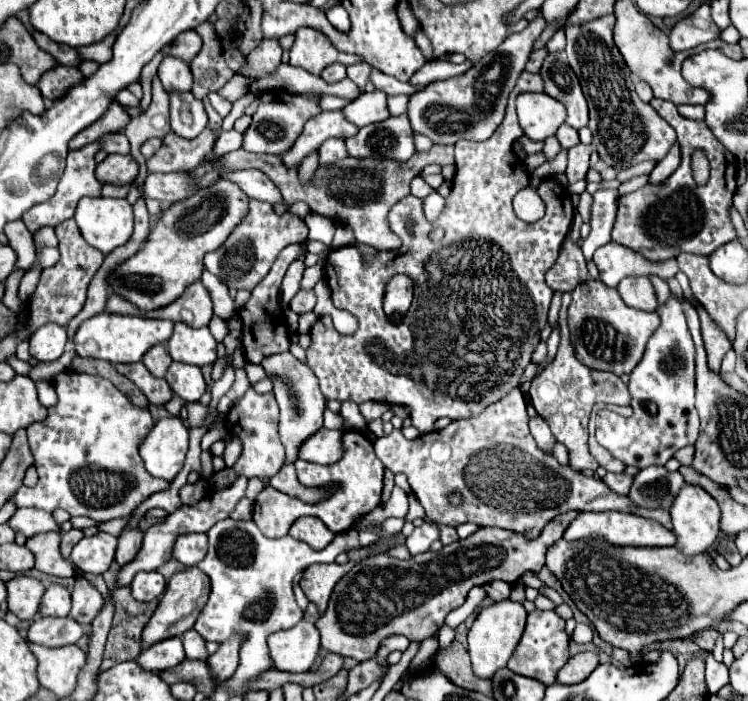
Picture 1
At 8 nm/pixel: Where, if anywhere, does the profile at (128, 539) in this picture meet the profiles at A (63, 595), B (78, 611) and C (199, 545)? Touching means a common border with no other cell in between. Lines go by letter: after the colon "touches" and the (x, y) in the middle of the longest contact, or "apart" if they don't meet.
A: apart
B: apart
C: apart

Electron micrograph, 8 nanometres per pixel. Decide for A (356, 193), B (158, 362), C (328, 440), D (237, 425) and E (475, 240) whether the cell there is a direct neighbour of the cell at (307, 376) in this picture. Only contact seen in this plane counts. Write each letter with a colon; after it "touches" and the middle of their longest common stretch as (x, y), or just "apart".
A: apart
B: apart
C: touches (306, 440)
D: touches (278, 426)
E: touches (317, 380)

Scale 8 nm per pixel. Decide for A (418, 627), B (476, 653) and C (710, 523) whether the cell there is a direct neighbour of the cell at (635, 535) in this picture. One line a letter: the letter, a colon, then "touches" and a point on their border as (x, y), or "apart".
A: touches (569, 524)
B: apart
C: touches (675, 537)

